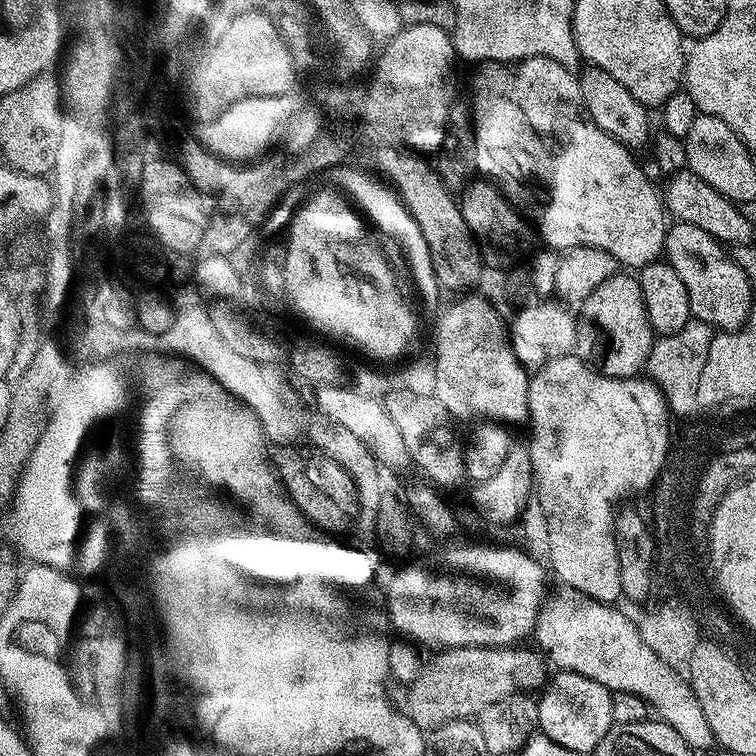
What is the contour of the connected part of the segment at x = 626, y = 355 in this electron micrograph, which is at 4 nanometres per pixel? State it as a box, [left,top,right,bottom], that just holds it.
[574,274,654,378]

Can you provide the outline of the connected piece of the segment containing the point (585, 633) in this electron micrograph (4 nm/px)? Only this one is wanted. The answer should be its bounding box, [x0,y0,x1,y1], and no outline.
[534,587,713,750]

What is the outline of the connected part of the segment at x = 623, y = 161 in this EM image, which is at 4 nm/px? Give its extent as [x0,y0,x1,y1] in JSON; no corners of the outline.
[470,56,666,270]

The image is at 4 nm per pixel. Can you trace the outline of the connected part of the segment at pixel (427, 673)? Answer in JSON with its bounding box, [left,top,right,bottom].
[404,646,550,734]

